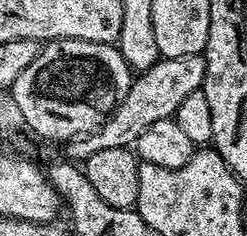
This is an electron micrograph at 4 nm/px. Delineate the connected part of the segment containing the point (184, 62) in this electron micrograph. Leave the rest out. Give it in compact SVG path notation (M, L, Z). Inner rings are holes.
M187 54L179 58L159 58L145 72L138 72L132 77L132 84L118 106L105 123L96 131L74 139L68 145L68 159L83 162L95 150L115 150L136 145L139 134L147 130L147 126L155 126L155 122L176 117L179 105L187 98L187 94L202 91L205 83L205 57Z

